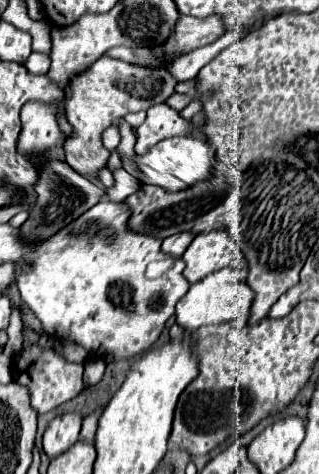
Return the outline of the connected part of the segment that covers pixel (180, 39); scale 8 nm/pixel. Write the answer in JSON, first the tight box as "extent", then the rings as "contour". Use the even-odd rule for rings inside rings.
{"extent":[107,16,227,66],"contour":[[[181,16],[175,34],[159,48],[111,48],[107,50],[107,56],[141,64],[141,66],[161,66],[179,52],[191,52],[195,48],[207,46],[221,38],[227,32],[223,24],[223,16],[207,16],[207,18],[191,18],[191,16]]]}

